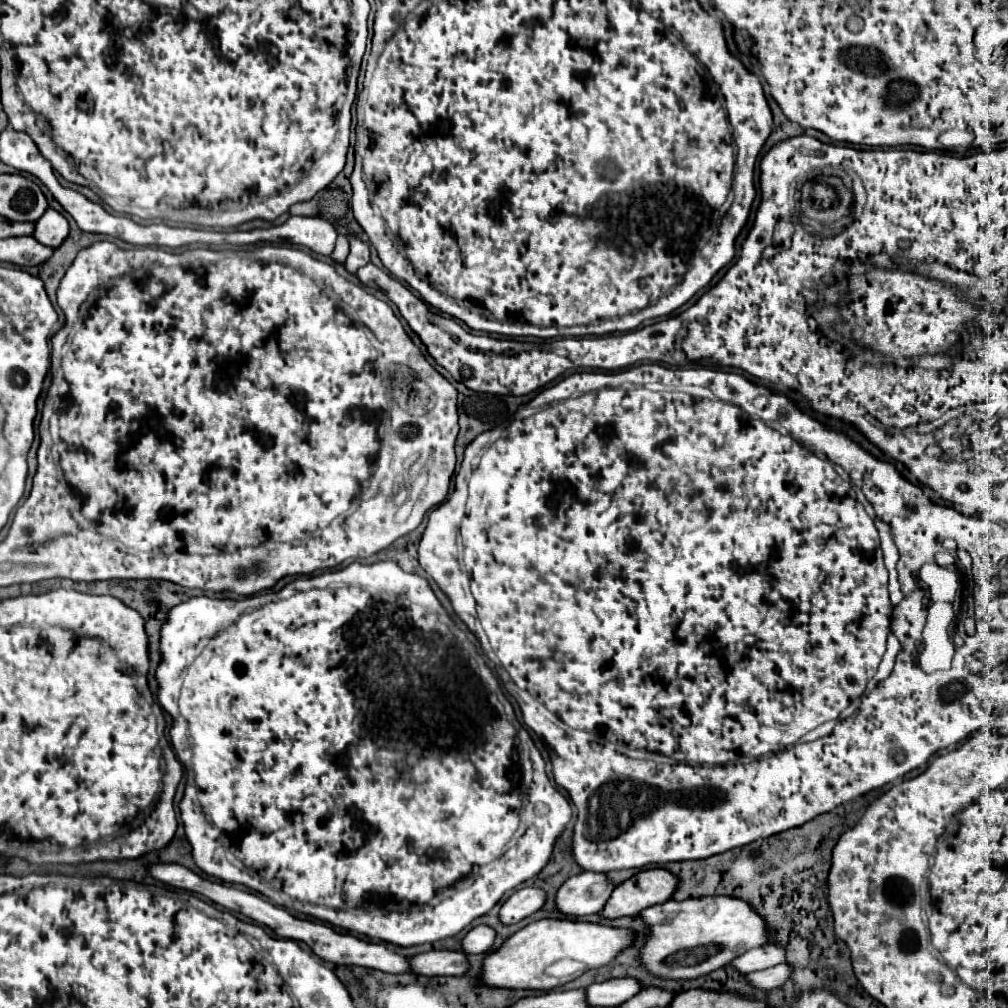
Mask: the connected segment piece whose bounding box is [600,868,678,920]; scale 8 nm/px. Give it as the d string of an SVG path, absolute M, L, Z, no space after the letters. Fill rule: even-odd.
M654 868L654 870L638 872L630 880L614 888L600 916L606 920L636 916L644 908L670 900L676 886L678 886L678 878L672 876L668 870Z

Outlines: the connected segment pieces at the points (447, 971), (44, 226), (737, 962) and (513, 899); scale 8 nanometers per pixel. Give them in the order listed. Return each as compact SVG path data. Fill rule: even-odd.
M440 950L440 952L424 952L416 954L408 960L410 972L412 974L422 974L422 976L460 976L468 970L466 956L462 952L450 952L450 950Z
M48 208L44 212L44 216L40 220L36 220L32 236L40 244L46 244L50 248L58 248L64 242L64 238L68 236L68 220L60 212Z
M766 944L762 948L752 948L742 956L730 960L730 968L740 974L750 974L754 970L766 970L786 960L786 950L776 944Z
M522 888L518 892L514 892L500 908L500 922L502 924L516 924L522 918L538 912L544 906L546 894L540 888Z

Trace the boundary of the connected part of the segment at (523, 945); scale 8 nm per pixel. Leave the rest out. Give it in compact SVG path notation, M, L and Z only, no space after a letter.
M544 918L532 922L510 936L498 950L488 952L482 960L478 984L508 990L552 990L562 986L590 968L604 966L616 958L620 950L630 946L634 934L630 930L610 928L590 922L570 922Z

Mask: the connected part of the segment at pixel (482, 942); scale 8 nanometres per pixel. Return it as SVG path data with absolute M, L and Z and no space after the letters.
M476 926L462 938L462 952L464 954L482 954L488 952L494 942L494 930L490 926Z

